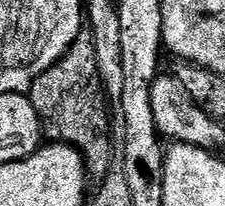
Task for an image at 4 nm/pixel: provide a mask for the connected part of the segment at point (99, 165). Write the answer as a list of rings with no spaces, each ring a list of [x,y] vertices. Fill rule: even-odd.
[[[91,33],[79,34],[66,50],[66,55],[31,84],[28,97],[40,116],[42,133],[51,143],[77,150],[91,179],[101,180],[108,176],[114,158],[111,108],[102,88]]]

